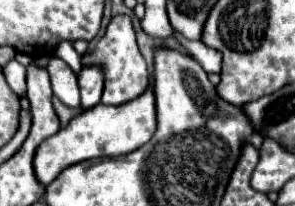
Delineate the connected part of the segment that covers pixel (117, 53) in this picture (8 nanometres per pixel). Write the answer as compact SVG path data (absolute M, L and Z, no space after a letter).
M114 16L112 22L108 24L108 30L104 34L104 38L98 42L96 50L88 56L82 58L82 64L88 66L92 64L92 56L94 62L100 64L106 72L106 82L104 82L104 94L102 94L102 104L126 104L138 96L142 96L148 86L150 86L150 76L148 76L148 68L146 62L142 58L142 54L138 52L136 46L136 38L134 38L134 26L132 26L132 18L130 16Z

